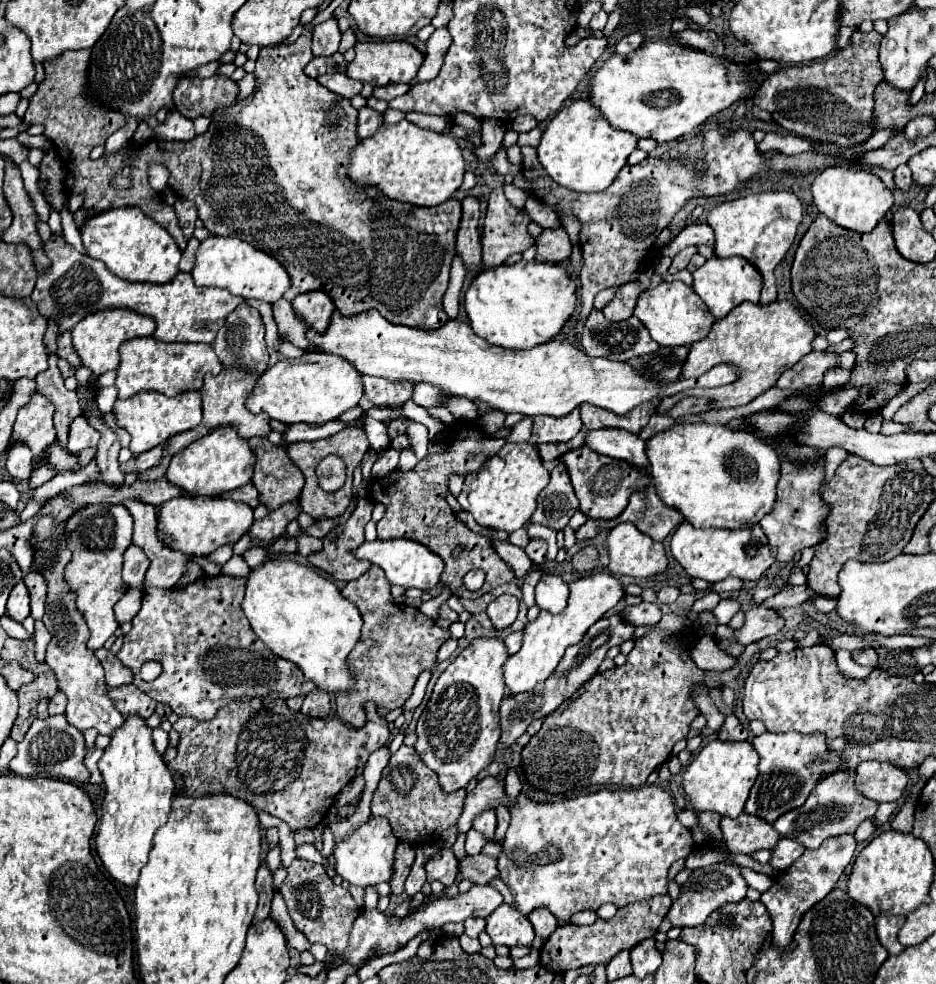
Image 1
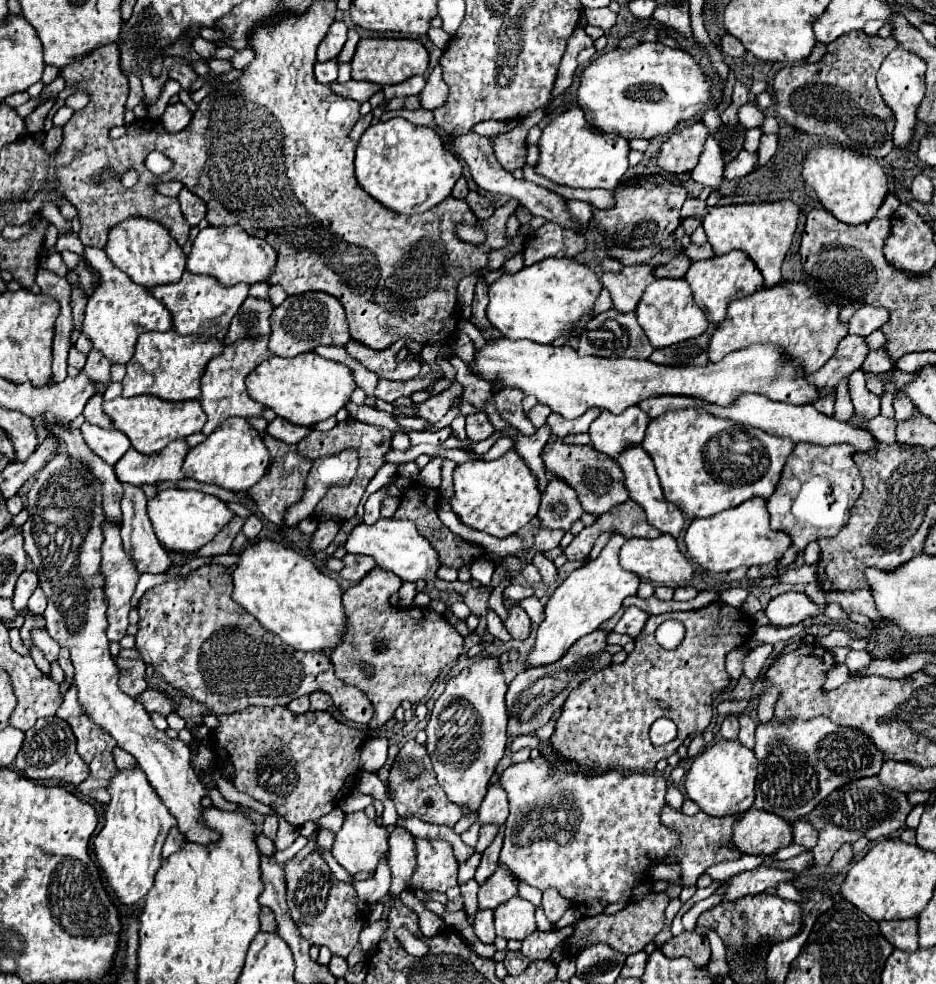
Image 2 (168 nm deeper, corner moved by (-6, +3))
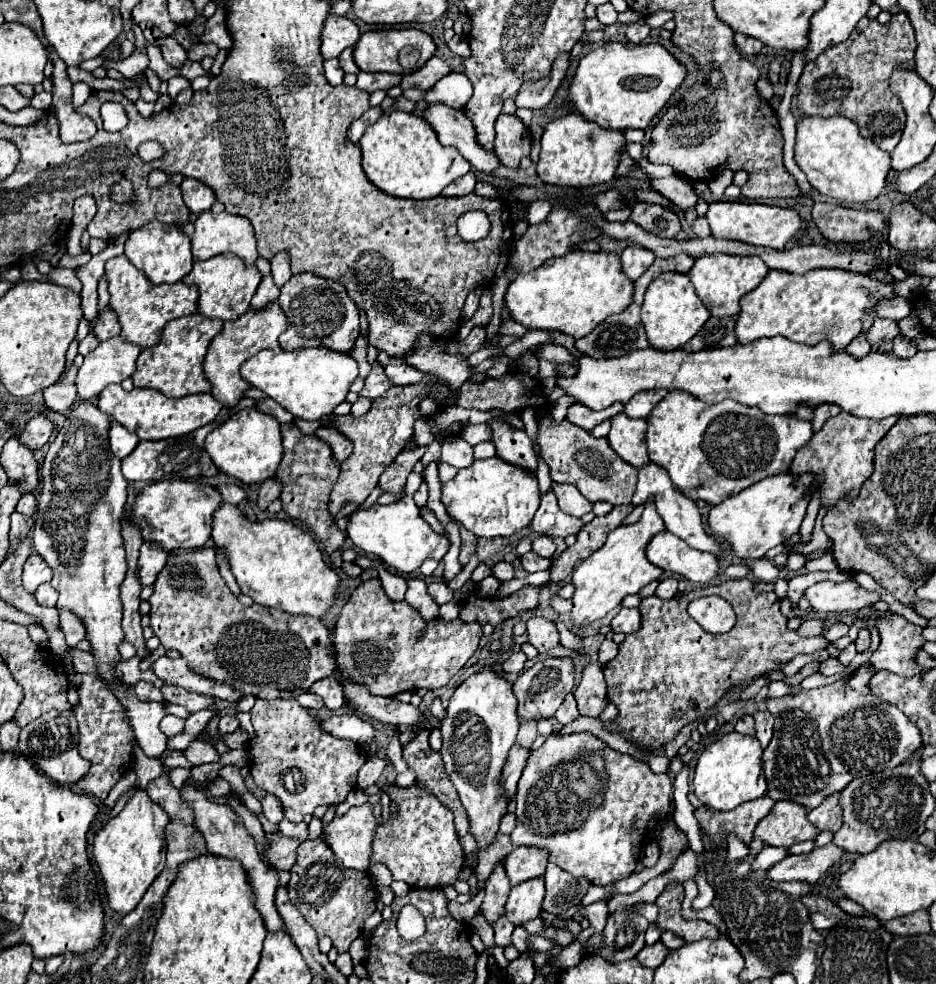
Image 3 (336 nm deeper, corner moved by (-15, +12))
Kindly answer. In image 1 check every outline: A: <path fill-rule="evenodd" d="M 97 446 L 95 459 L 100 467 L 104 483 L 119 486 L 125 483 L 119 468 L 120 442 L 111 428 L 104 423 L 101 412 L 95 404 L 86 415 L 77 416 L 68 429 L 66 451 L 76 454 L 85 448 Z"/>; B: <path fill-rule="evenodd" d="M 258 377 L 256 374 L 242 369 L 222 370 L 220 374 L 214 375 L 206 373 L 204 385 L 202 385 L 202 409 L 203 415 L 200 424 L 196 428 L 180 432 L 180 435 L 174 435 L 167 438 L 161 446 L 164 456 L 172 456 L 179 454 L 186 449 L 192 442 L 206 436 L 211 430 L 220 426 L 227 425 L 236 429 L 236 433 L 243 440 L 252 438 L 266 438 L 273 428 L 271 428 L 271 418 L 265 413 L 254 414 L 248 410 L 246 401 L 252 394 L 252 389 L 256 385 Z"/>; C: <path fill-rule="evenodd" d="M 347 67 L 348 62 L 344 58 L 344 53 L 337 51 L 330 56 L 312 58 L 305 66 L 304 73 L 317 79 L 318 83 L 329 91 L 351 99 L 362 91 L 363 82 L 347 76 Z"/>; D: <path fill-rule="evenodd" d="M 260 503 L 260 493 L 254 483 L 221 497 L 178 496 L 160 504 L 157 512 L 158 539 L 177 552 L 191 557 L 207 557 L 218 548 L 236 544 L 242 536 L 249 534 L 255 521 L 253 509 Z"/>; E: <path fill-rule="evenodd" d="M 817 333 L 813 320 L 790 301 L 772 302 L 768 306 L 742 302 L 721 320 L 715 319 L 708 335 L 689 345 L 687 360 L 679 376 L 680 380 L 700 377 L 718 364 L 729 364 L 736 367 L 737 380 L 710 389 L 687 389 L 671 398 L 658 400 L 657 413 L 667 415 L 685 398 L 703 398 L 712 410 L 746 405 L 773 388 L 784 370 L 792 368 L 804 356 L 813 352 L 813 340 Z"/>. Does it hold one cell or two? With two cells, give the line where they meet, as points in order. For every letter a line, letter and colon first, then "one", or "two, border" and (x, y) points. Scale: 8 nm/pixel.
A: two, border (85, 415), (84, 417), (99, 433), (97, 445)
B: one
C: two, border (346, 74), (331, 72), (320, 74), (317, 78)
D: two, border (223, 496), (244, 502), (252, 509)
E: one

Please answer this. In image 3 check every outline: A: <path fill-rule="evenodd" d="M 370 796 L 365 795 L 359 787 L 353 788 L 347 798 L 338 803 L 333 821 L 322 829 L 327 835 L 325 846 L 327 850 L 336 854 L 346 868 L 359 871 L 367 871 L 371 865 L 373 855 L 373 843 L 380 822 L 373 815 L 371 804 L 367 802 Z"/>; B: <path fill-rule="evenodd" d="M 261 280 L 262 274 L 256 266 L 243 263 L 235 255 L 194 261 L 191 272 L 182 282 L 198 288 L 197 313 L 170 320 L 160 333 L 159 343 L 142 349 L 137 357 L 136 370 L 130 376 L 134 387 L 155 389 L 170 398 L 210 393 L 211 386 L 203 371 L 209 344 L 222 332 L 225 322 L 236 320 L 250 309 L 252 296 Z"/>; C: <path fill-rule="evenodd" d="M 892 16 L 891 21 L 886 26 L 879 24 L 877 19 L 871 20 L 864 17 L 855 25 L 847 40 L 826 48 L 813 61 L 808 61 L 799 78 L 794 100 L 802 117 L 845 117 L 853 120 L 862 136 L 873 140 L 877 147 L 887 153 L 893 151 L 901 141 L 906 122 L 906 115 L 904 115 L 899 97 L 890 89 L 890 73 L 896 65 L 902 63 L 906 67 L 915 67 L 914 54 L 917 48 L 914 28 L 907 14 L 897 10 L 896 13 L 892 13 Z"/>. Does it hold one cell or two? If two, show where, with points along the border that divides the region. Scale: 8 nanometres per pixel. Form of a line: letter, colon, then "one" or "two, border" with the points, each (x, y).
A: two, border (366, 802), (353, 805), (341, 815), (335, 815)
B: two, border (197, 313), (207, 317), (218, 318), (223, 323)
C: one

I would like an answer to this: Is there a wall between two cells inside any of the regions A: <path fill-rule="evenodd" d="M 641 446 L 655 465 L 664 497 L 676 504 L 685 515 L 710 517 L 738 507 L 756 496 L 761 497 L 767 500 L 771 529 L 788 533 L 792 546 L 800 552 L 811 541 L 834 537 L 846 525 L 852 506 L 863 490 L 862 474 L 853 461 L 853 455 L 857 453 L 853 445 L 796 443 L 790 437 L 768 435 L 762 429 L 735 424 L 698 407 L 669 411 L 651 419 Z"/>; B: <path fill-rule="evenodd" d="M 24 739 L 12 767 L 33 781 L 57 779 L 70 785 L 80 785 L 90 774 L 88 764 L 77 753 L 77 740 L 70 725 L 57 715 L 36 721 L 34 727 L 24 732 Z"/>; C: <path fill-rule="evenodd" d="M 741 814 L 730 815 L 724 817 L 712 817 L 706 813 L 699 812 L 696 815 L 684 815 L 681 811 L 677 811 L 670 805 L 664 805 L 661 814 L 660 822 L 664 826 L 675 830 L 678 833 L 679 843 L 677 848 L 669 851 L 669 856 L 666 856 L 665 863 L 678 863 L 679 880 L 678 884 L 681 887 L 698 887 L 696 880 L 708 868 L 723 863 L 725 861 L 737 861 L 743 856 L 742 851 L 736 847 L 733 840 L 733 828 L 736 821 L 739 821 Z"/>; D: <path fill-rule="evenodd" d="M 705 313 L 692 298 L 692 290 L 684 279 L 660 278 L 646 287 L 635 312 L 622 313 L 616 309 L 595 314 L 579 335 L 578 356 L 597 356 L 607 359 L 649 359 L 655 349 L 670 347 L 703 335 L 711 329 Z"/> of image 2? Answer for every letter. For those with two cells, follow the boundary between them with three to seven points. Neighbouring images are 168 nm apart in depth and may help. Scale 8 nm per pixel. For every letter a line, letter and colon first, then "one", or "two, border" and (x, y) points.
A: two, border (797, 443), (781, 468), (780, 477), (768, 500)
B: one
C: one
D: two, border (635, 312), (637, 323), (654, 349)

